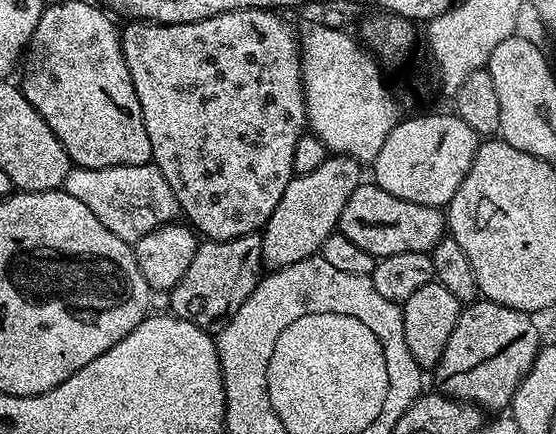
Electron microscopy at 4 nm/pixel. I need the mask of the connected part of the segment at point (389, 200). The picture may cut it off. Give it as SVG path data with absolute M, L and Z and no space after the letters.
M362 183L354 195L346 199L346 207L342 207L338 232L377 259L406 251L431 254L434 246L446 236L446 213L434 205L398 199L398 195L390 195L390 191L382 191L382 187L374 183Z

